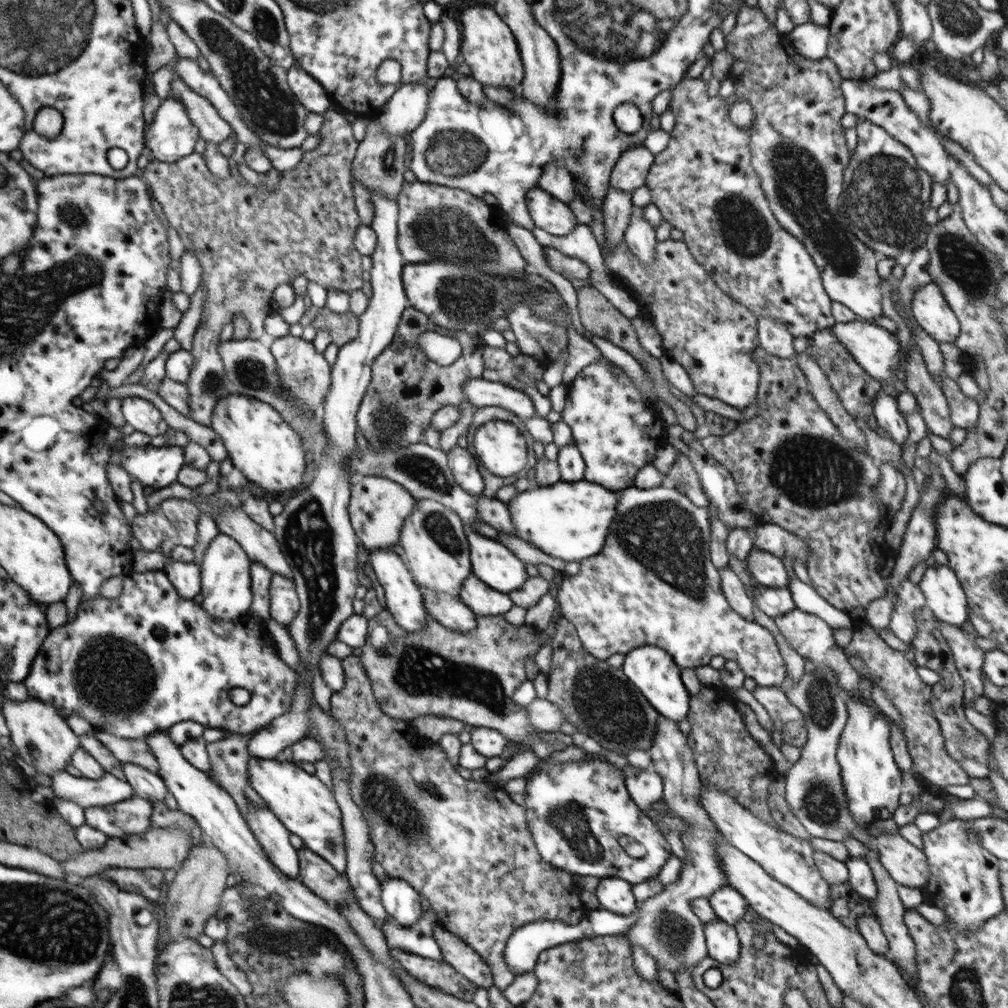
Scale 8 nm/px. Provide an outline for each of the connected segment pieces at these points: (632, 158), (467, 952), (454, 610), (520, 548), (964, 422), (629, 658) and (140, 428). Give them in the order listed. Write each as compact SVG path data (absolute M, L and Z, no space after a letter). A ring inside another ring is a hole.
M645 146L627 148L612 169L610 186L630 193L642 188L654 159L655 154Z
M439 924L434 926L433 936L446 958L444 962L453 966L456 972L478 987L489 989L493 985L490 965L460 937L452 935Z
M419 586L427 614L435 618L442 626L454 632L467 632L477 627L477 615L460 598L448 596L442 592L433 592Z
M499 532L496 539L500 544L506 545L524 564L532 564L532 566L547 564L563 574L564 566L568 563L559 558L552 558L541 550L534 548L529 542L524 542L520 538L510 536L510 534Z
M949 382L944 390L954 427L972 429L979 420L980 406L976 399L965 396L958 384Z
M650 644L632 648L625 654L625 659L619 663L619 667L660 715L676 723L687 718L690 694L682 682L681 668L675 664L668 651Z
M136 397L120 400L122 400L122 416L126 424L133 426L136 431L151 437L168 432L168 424L152 402Z

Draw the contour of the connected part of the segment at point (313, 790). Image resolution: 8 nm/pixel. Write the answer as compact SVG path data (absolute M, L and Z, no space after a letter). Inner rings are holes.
M250 757L247 764L249 785L262 797L265 806L292 834L303 840L303 846L319 854L326 862L347 877L347 848L343 820L332 791L316 777L290 761Z

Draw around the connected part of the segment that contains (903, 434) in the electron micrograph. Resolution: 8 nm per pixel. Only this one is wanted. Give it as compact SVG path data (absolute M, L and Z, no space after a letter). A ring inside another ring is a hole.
M878 393L872 403L872 412L877 424L888 433L893 442L903 446L908 438L908 424L905 416L898 409L896 396Z

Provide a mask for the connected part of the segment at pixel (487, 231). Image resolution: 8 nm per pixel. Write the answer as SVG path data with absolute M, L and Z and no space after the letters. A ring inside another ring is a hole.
M404 180L400 193L398 233L397 247L404 262L481 264L485 273L503 279L520 279L533 270L509 238L498 209L463 189L418 180L407 183Z

